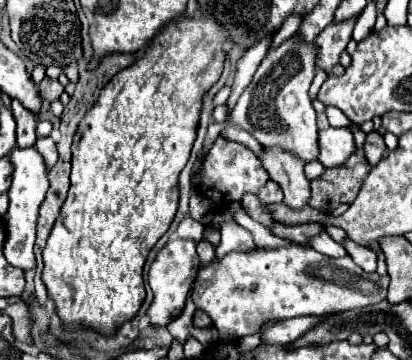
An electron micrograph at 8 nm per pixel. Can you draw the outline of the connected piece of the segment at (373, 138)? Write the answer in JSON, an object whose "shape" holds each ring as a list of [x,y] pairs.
{"shape":[[[371,131],[371,133],[367,135],[367,141],[365,141],[363,151],[365,151],[365,157],[367,157],[369,165],[375,167],[375,165],[383,159],[383,155],[387,153],[387,147],[385,147],[385,141],[383,141],[383,135],[379,135],[377,131]]]}

